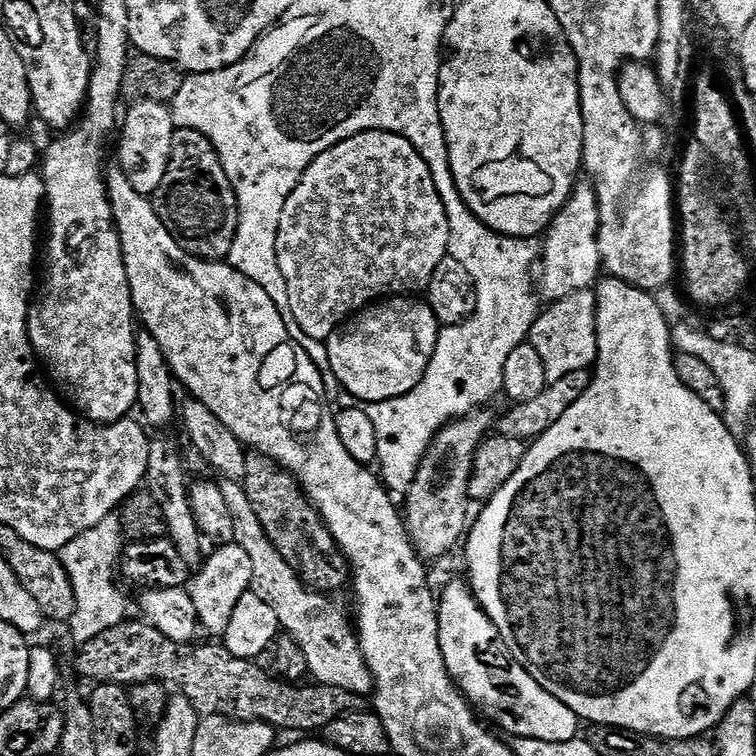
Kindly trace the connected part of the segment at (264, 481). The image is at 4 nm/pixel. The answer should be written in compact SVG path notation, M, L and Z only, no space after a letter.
M252 454L246 462L242 483L246 498L250 498L250 506L254 506L254 514L258 514L258 522L262 522L262 530L266 530L266 538L274 542L274 550L290 562L307 588L314 592L336 594L332 592L349 587L350 565L343 550L324 525L320 511L291 474L283 471L270 457Z

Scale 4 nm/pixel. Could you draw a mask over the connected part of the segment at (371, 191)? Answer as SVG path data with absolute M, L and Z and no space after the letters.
M363 132L346 138L323 152L308 167L306 174L298 182L294 194L286 198L286 206L282 210L282 222L278 226L278 266L282 269L282 278L286 278L286 290L290 290L290 310L294 318L298 318L298 326L302 326L308 340L326 342L336 328L355 316L361 308L367 308L368 305L385 298L427 293L434 278L434 270L438 270L438 262L448 257L449 242L450 222L446 218L446 206L442 202L438 186L434 186L430 166L420 157L420 151L411 141L396 132Z

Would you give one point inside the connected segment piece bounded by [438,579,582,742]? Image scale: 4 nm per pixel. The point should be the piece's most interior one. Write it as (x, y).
(481, 665)

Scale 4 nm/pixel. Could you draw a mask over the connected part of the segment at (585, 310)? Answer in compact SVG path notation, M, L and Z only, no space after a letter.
M592 288L570 294L561 300L551 301L548 309L536 317L530 343L542 358L546 366L546 378L549 384L574 374L574 370L591 369L598 354L598 334L596 333L596 294Z

